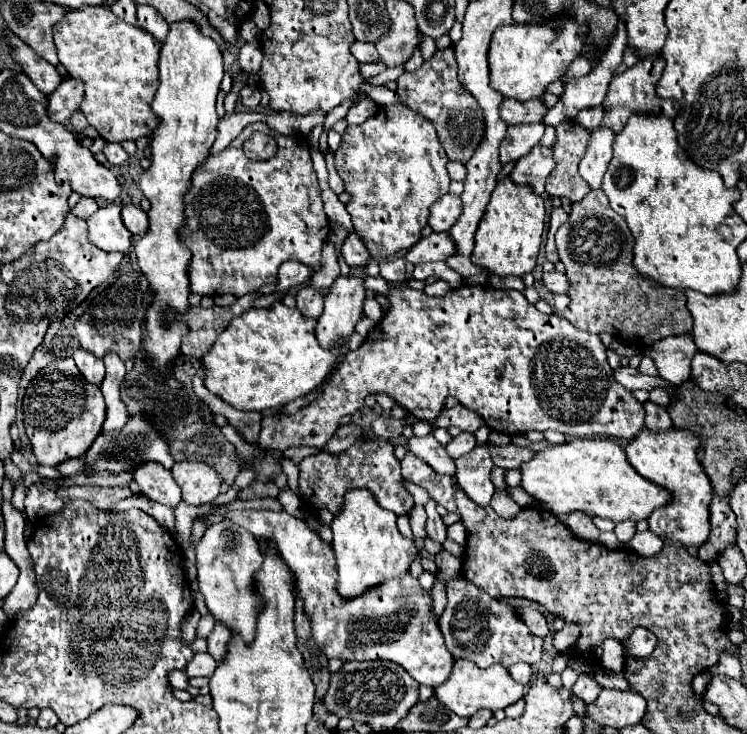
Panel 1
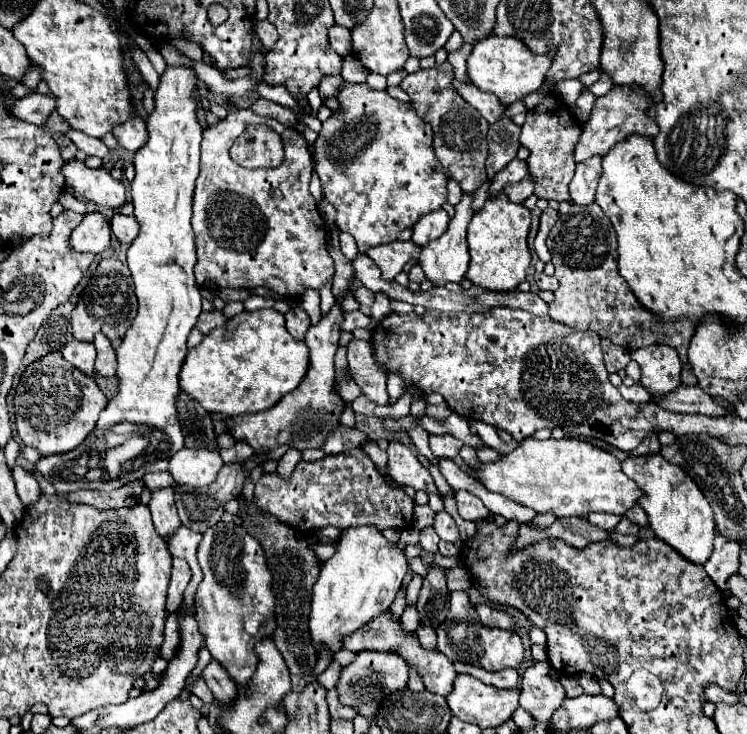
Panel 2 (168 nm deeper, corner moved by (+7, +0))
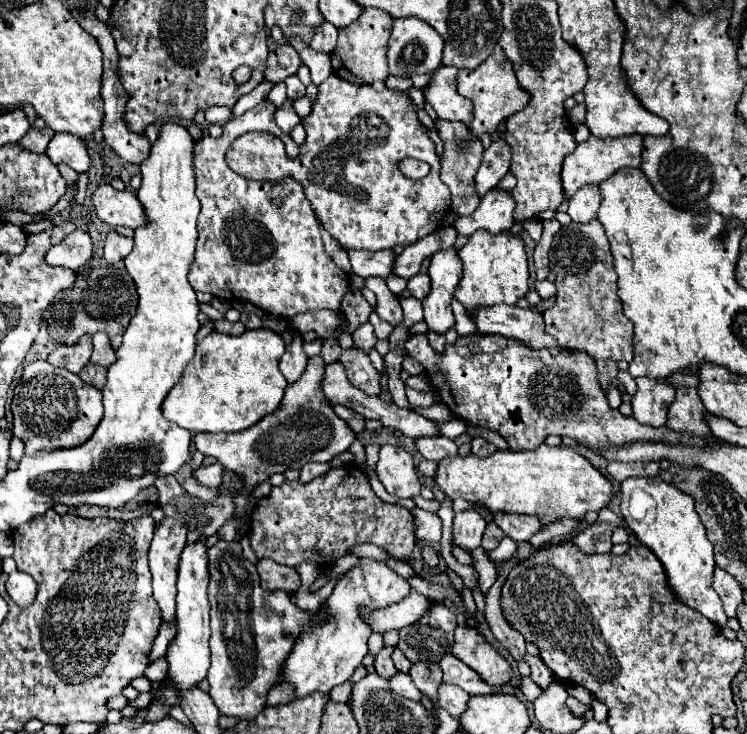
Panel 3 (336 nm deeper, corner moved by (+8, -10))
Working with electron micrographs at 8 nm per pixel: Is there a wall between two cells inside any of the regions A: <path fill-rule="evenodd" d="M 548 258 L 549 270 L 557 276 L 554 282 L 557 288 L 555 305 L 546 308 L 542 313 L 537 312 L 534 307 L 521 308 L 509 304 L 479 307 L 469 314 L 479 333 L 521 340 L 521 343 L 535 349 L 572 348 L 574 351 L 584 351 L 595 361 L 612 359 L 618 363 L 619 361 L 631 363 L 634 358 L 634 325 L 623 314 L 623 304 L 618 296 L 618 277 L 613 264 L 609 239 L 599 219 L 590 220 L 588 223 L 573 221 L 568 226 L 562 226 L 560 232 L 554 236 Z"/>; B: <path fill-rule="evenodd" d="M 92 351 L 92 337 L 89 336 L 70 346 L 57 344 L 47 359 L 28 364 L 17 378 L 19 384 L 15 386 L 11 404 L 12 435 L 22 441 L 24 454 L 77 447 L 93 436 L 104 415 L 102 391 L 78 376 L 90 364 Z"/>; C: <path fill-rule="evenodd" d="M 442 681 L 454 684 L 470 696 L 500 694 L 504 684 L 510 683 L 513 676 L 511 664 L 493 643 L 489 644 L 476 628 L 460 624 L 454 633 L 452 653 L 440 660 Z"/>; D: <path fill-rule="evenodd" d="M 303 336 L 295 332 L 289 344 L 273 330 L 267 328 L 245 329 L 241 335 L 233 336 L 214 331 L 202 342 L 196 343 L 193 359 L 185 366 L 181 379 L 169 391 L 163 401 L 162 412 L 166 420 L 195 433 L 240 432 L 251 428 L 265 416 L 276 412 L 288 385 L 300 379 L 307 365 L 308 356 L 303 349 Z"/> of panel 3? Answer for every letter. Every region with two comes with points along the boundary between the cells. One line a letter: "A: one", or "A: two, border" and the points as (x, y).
A: two, border (542, 313), (544, 329), (560, 346)
B: two, border (46, 359), (53, 365), (64, 367), (77, 375)
C: two, border (451, 654), (466, 663), (486, 683), (501, 687)
D: two, border (286, 345), (280, 357), (278, 367), (288, 384)

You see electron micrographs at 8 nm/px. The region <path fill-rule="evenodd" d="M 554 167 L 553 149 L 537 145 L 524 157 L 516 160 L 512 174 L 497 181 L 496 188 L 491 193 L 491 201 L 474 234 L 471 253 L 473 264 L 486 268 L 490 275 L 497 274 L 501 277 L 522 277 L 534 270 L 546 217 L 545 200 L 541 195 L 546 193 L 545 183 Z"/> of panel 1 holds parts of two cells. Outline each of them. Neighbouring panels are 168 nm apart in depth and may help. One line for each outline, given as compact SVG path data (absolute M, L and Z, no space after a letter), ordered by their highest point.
M537 145L524 157L516 160L515 168L510 176L513 182L529 184L534 193L542 195L546 193L545 183L554 167L553 149Z
M511 176L497 181L491 201L477 231L474 234L474 247L471 253L473 264L486 268L490 275L501 277L520 276L534 270L542 243L544 219L546 217L545 200L534 193L529 184L517 184Z

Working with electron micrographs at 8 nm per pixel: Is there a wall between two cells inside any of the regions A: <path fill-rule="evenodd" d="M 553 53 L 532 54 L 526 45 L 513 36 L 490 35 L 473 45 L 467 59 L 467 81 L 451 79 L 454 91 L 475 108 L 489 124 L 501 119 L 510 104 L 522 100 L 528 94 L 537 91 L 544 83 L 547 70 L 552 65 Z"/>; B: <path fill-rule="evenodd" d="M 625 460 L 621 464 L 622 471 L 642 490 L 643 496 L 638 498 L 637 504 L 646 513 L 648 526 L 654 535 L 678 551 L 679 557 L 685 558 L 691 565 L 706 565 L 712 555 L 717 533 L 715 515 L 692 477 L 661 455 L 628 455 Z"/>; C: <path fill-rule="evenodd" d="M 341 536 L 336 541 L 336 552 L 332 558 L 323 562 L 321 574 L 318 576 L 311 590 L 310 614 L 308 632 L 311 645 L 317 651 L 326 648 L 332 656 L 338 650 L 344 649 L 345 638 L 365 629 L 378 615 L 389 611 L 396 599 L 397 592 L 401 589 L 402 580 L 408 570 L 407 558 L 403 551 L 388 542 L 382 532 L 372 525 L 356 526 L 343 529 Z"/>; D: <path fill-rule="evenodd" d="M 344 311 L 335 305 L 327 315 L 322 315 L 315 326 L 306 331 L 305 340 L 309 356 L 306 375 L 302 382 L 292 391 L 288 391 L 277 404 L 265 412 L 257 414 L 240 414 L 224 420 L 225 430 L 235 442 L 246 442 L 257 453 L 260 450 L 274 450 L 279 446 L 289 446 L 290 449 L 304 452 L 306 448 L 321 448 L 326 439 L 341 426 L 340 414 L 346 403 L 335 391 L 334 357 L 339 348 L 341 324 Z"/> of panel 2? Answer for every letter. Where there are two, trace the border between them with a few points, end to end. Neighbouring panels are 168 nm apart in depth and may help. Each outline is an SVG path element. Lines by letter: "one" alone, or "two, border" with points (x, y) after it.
A: two, border (468, 82), (474, 83), (480, 89), (491, 93), (506, 107)
B: one
C: one
D: one

